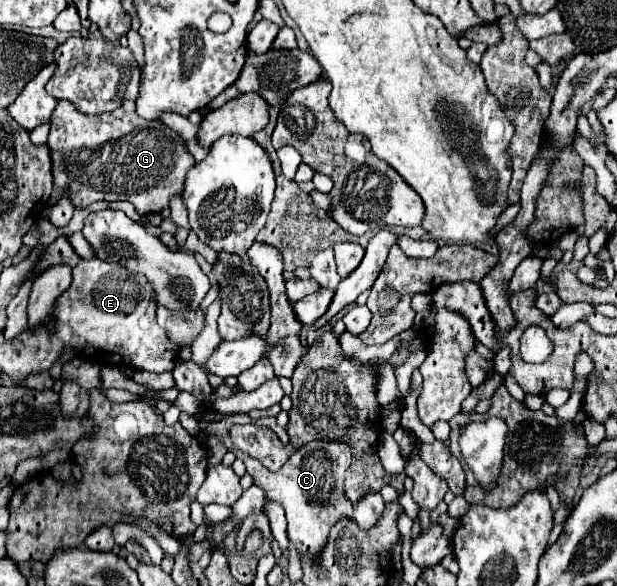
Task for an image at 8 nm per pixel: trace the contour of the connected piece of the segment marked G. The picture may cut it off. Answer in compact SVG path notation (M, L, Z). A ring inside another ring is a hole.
M58 101L54 115L50 117L50 159L54 173L54 193L50 195L48 205L56 205L64 193L74 201L76 209L84 209L94 201L130 201L140 215L158 213L168 207L172 195L180 195L184 187L186 173L194 167L194 159L188 153L182 139L160 121L144 121L136 113L126 113L124 109L116 109L112 113L102 115L82 115L68 101Z

